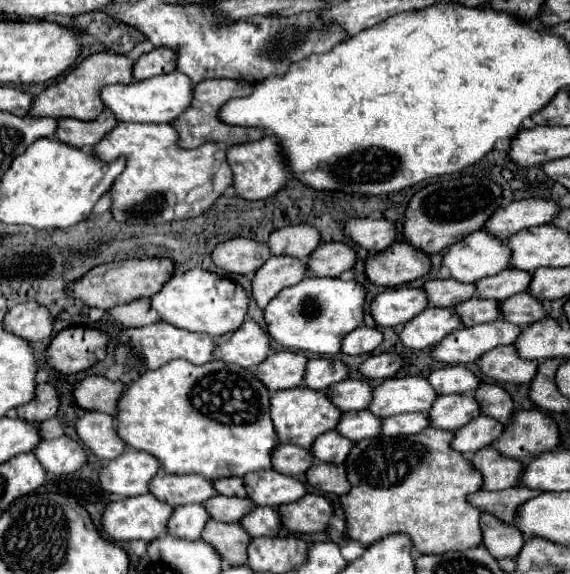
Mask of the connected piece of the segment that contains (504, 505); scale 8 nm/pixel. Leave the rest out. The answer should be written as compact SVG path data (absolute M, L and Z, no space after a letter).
M516 485L516 487L506 489L506 493L502 493L502 491L478 491L476 495L470 497L470 503L478 505L486 513L496 515L504 523L514 523L518 507L540 493L542 491L524 487L524 485Z

